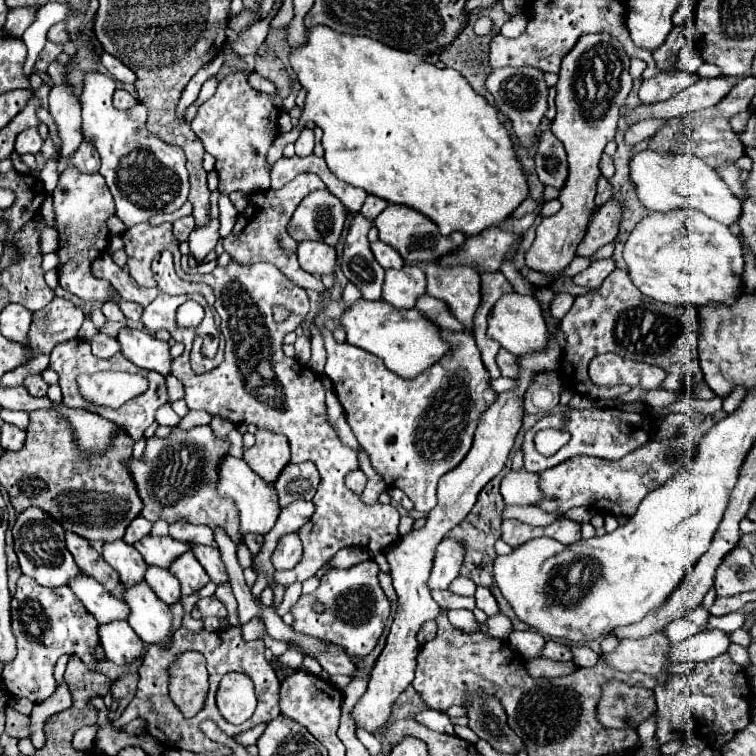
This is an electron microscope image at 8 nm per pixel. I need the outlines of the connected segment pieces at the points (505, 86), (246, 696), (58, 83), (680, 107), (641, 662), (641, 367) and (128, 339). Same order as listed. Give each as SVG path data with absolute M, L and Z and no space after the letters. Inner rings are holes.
M501 67L493 69L487 77L487 89L495 97L497 109L509 117L513 131L521 143L521 147L529 149L535 145L537 129L541 119L547 113L547 85L543 81L543 71L535 67Z
M227 673L217 689L217 705L229 723L247 721L255 711L255 693L251 677L243 673Z
M51 63L47 73L55 81L55 87L49 93L49 113L57 125L57 137L59 137L57 153L61 159L67 159L77 151L77 147L83 141L83 133L79 133L81 109L71 89L63 85L63 75L65 75L63 65Z
M725 77L699 79L693 85L689 85L687 89L683 89L683 93L677 93L675 97L671 97L667 101L661 101L655 105L639 105L637 109L633 109L627 115L627 121L637 123L637 121L649 119L649 117L673 119L673 117L689 115L693 111L713 107L717 101L721 101L731 91L733 85L735 83L725 79Z
M663 631L643 639L621 639L613 653L601 653L609 667L617 671L641 671L661 677L659 671L667 663L669 639Z
M615 353L599 355L589 365L589 377L595 385L615 387L615 385L629 385L639 387L643 391L661 389L667 377L663 367L637 363L631 359L623 359Z
M121 327L121 331L117 333L117 341L121 345L121 353L137 367L151 369L161 375L171 373L171 355L167 343L131 327Z

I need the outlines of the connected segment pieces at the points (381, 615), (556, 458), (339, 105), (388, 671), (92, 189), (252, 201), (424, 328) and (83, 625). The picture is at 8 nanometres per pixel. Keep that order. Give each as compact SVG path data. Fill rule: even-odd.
M363 561L349 569L331 569L321 577L321 585L311 595L301 595L299 601L291 607L295 617L293 629L311 637L327 639L343 645L351 655L369 655L391 615L391 601L379 585L379 565L375 561ZM323 605L319 613L315 607Z
M615 407L609 409L567 409L567 411L557 411L551 415L541 417L529 431L525 433L523 440L523 459L525 459L525 469L539 473L545 469L551 469L571 457L577 455L591 455L599 459L621 459L623 455L635 451L641 447L645 441L651 439L651 429L653 429L653 419L647 413L627 413ZM541 429L559 429L567 431L571 435L569 443L563 445L555 455L545 457L533 447L533 437Z
M325 25L307 29L307 41L299 47L289 49L289 63L291 63L293 73L299 79L301 87L307 91L305 113L301 119L309 119L317 127L323 129L325 161L327 161L331 173L335 177L339 177L341 181L345 181L353 187L361 187L367 193L373 193L377 197L383 197L389 203L401 203L401 205L409 205L413 209L421 211L423 215L431 217L431 221L435 221L439 225L439 231L443 235L449 235L451 231L463 231L467 235L475 235L491 225L499 225L527 197L525 175L521 173L521 165L515 159L513 143L511 143L507 129L499 123L497 111L487 103L485 97L481 97L479 93L475 93L475 89L471 89L471 85L467 85L467 79L459 71L447 69L447 67L439 69L433 63L427 63L425 57L419 57L415 53L409 53L409 51L403 53L399 49L391 49L389 45L383 45L381 41L377 43L371 37L355 37L355 35L335 33L333 29L327 29Z
M551 339L551 345L547 351L519 359L519 363L523 367L523 371L517 377L519 387L509 393L499 393L499 399L481 415L471 453L467 453L467 457L463 459L463 465L455 467L451 473L441 477L439 487L437 487L439 505L435 509L431 509L423 529L413 529L411 533L401 537L395 545L387 547L385 557L391 565L391 577L393 577L393 587L399 597L399 605L397 605L397 613L395 613L385 649L379 655L379 659L375 661L375 667L371 669L369 687L363 693L363 697L359 699L359 705L355 705L355 709L351 711L351 719L355 721L355 727L363 727L369 733L383 731L383 727L387 727L387 721L391 721L391 709L395 705L395 699L413 683L415 657L419 653L419 643L417 643L415 635L425 621L435 619L441 613L441 607L433 601L431 591L427 589L433 551L435 551L437 543L447 535L447 531L469 515L469 511L473 509L473 505L477 501L479 491L503 469L503 465L509 457L509 451L513 447L515 435L521 427L521 419L525 415L523 403L521 403L525 389L535 373L557 369L559 353L561 353L561 347L557 345L555 339Z
M69 165L59 175L59 183L53 191L53 211L55 211L55 227L59 231L59 249L57 249L59 285L83 301L95 301L95 303L117 301L119 295L115 293L115 289L111 289L111 283L97 279L91 273L93 261L97 261L109 245L107 219L115 215L115 203L103 177L99 177L99 173L79 173L79 169Z
M301 173L297 175L291 183L287 183L283 189L279 191L257 191L253 195L249 195L249 207L253 209L253 217L243 217L245 223L241 227L237 227L235 231L231 231L225 239L225 251L239 261L239 265L253 265L259 261L265 263L273 263L275 267L279 267L289 279L297 285L301 285L304 289L315 289L315 291L323 291L323 283L309 275L307 271L303 271L299 267L299 261L295 257L295 247L297 241L291 239L291 235L287 233L287 225L295 213L295 209L299 207L299 203L313 191L319 189L327 189L323 185L323 181L319 181L319 177L315 177L315 173Z
M357 299L351 307L345 307L341 327L347 333L347 343L381 357L391 371L405 379L413 379L417 373L437 363L449 349L439 337L437 325L427 321L417 309L395 309L385 301Z
M21 575L11 599L11 627L17 639L17 655L5 665L1 679L13 697L27 697L33 703L49 699L57 689L53 667L61 655L81 655L91 671L99 667L99 659L95 657L95 649L99 647L95 617L87 613L83 603L67 587L47 589L35 579Z

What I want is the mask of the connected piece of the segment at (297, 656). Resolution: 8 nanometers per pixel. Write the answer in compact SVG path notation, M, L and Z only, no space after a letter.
M285 651L285 653L279 657L279 661L281 661L283 665L289 665L289 667L293 667L293 669L301 669L301 667L303 667L303 659L305 659L305 655L299 653L299 651Z

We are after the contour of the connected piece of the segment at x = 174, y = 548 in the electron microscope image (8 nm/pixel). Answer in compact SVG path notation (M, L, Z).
M147 535L141 541L135 543L135 549L143 555L143 559L149 565L159 565L159 567L169 567L175 557L187 551L187 545L175 541L173 537L157 537L157 535Z

